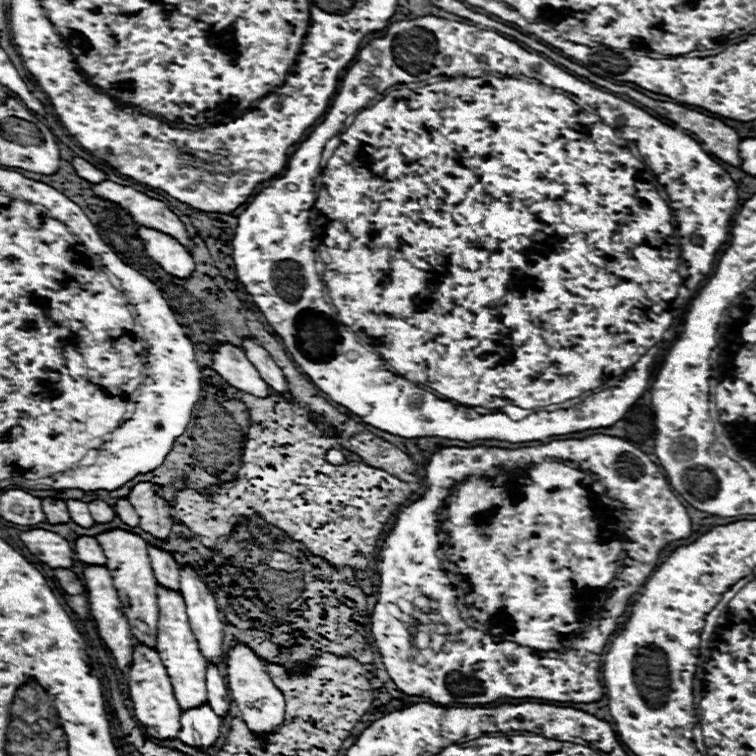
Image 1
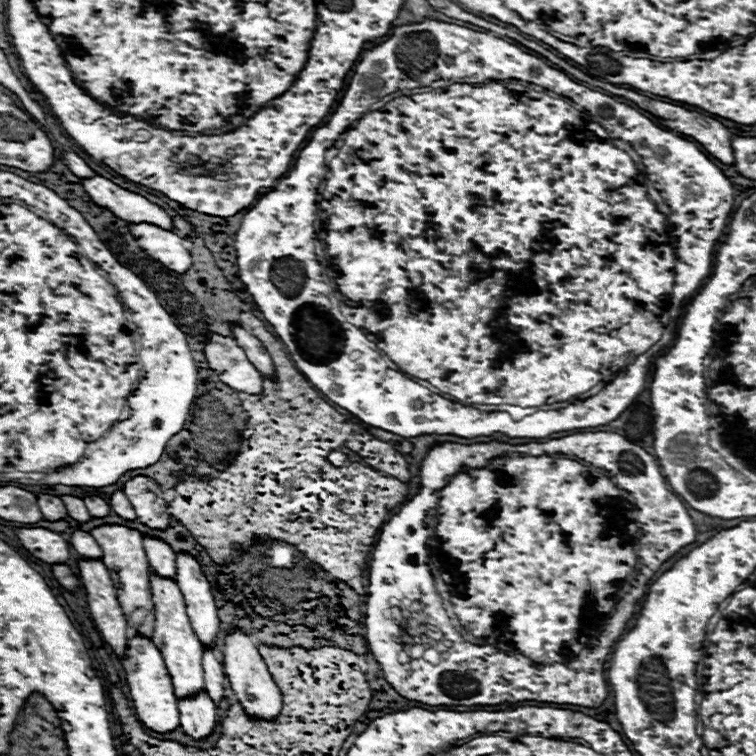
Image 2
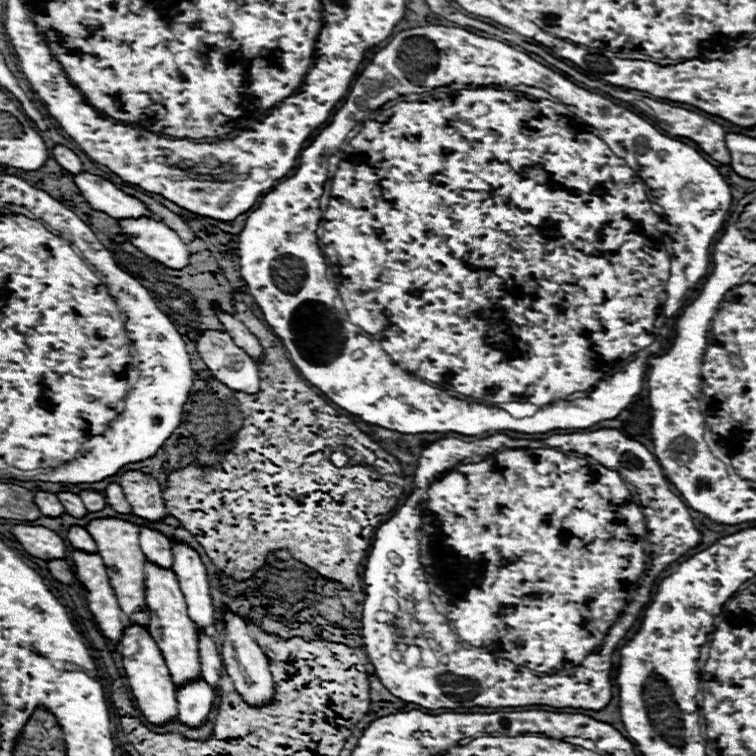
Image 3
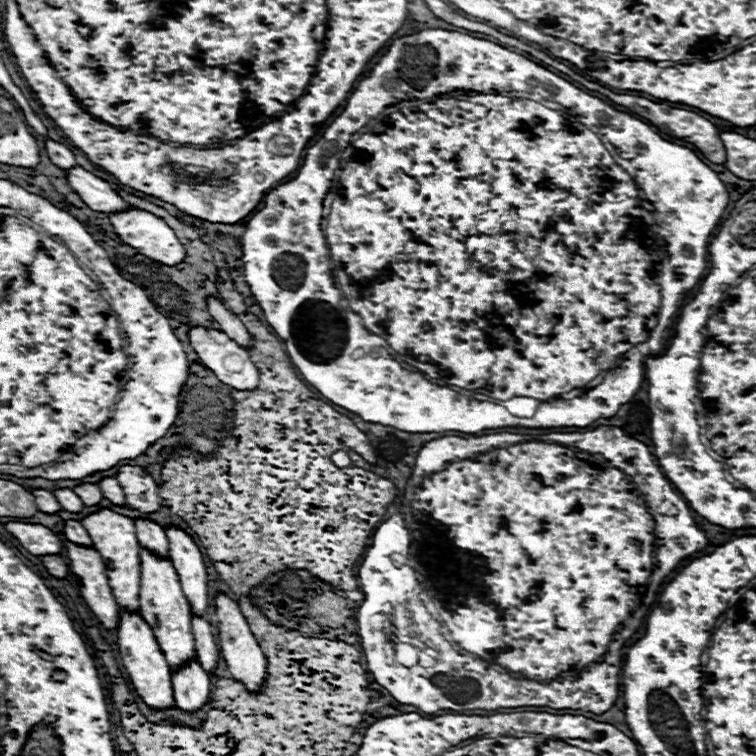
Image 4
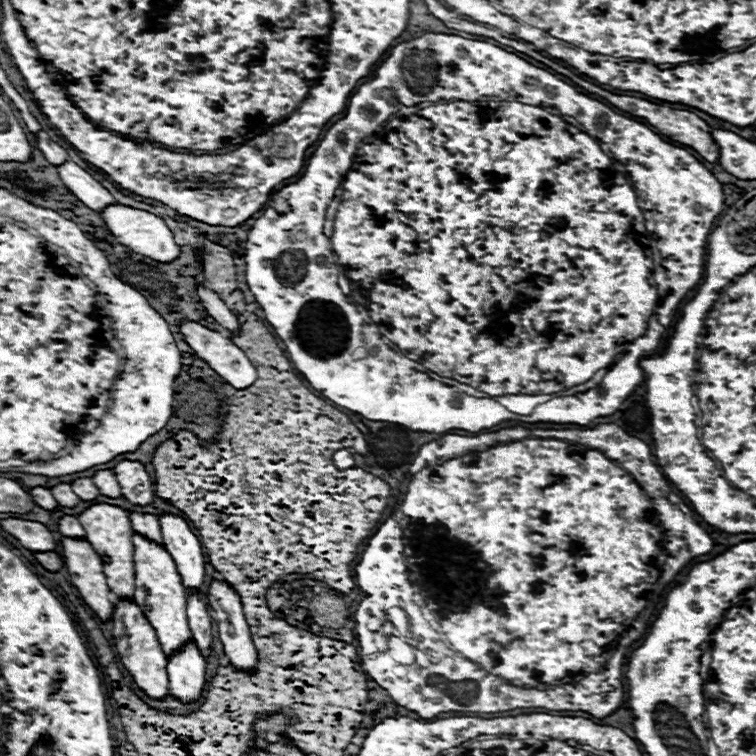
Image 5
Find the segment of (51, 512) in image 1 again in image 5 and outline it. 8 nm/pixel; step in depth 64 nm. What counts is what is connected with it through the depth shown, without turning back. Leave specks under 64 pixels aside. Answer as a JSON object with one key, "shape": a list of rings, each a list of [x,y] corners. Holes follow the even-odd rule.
{"shape":[[[34,486],[34,488],[30,488],[30,496],[32,496],[32,500],[34,500],[40,508],[44,508],[44,510],[52,510],[52,508],[58,506],[58,502],[54,500],[54,496],[50,494],[48,488]]]}

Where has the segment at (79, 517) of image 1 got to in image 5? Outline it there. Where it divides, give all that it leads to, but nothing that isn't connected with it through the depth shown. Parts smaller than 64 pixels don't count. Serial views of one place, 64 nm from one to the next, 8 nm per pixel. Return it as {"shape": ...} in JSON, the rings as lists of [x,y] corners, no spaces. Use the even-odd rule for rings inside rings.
{"shape":[[[60,482],[60,484],[52,486],[50,492],[52,492],[52,496],[56,498],[56,502],[58,502],[60,506],[68,506],[68,508],[72,508],[72,506],[76,506],[76,504],[80,502],[80,498],[72,492],[72,488],[70,488],[68,482]]]}

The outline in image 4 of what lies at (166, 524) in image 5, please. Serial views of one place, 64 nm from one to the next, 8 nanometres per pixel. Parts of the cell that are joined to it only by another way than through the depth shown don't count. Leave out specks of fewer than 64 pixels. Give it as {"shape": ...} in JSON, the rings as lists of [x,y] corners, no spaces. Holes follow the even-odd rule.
{"shape":[[[166,526],[164,528],[168,538],[168,552],[170,560],[180,576],[182,590],[192,604],[192,612],[202,614],[208,608],[208,580],[206,580],[206,564],[202,558],[202,552],[198,544],[192,540],[190,534],[186,534],[178,526]]]}

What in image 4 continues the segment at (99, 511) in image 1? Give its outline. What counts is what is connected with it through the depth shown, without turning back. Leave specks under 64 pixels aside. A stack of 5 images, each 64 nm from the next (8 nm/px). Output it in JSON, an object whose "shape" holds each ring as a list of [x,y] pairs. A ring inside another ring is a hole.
{"shape":[[[90,482],[78,484],[78,486],[74,488],[74,492],[82,498],[82,502],[84,502],[86,506],[96,506],[96,504],[104,498],[102,492],[100,492],[100,488],[98,488],[96,484],[90,484]]]}

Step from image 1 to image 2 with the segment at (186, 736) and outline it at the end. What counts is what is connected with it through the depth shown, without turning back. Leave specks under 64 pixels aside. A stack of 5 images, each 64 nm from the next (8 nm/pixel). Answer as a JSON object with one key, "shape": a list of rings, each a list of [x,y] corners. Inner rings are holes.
{"shape":[[[202,690],[200,694],[190,696],[190,698],[180,698],[178,710],[182,710],[182,722],[180,722],[182,726],[180,728],[190,738],[196,738],[196,740],[208,736],[212,732],[214,724],[218,722],[216,706],[206,690]]]}

